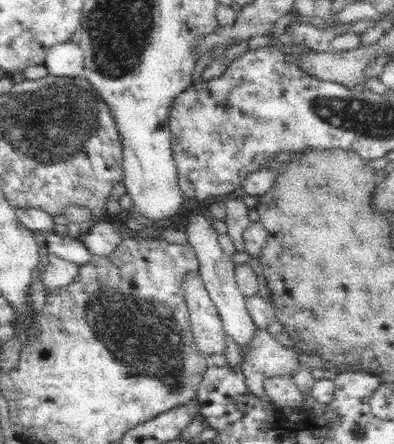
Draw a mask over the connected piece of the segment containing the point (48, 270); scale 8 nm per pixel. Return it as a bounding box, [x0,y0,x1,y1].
[38,253,79,291]

